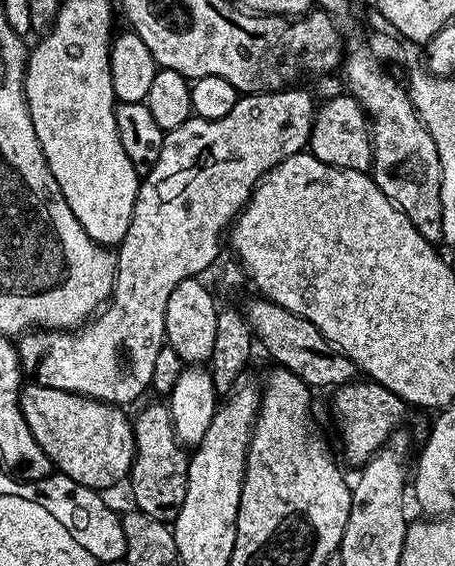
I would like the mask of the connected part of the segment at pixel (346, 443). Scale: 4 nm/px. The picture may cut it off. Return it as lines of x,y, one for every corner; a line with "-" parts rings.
356,379
334,390
335,417
339,420
339,437
343,440
343,453
354,467
367,464
375,453
396,436
395,428
409,412
407,402
393,391
370,379

